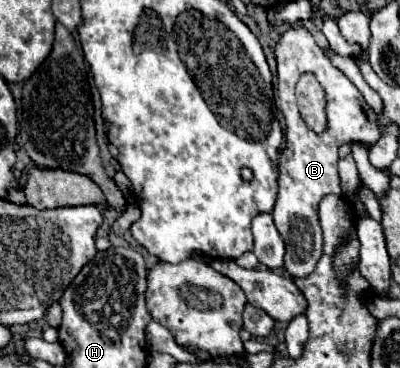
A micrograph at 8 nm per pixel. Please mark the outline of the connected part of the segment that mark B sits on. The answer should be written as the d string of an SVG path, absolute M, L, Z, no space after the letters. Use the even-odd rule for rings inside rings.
M295 24L287 32L281 34L279 42L275 44L275 58L277 62L277 89L280 110L287 122L287 146L279 152L279 192L277 192L277 202L273 208L273 220L275 226L285 240L285 270L291 276L307 276L313 272L319 256L321 256L321 226L317 218L317 208L319 200L325 194L335 194L341 192L339 186L339 174L337 174L337 150L343 144L349 142L365 142L365 144L375 144L381 136L379 126L377 126L377 114L373 112L373 118L367 118L365 110L365 98L357 90L357 86L341 74L329 58L325 58L323 50L315 44L311 32ZM311 72L319 84L325 88L325 114L327 114L327 128L317 134L313 132L303 118L299 116L297 110L297 100L295 100L295 84L301 74Z

